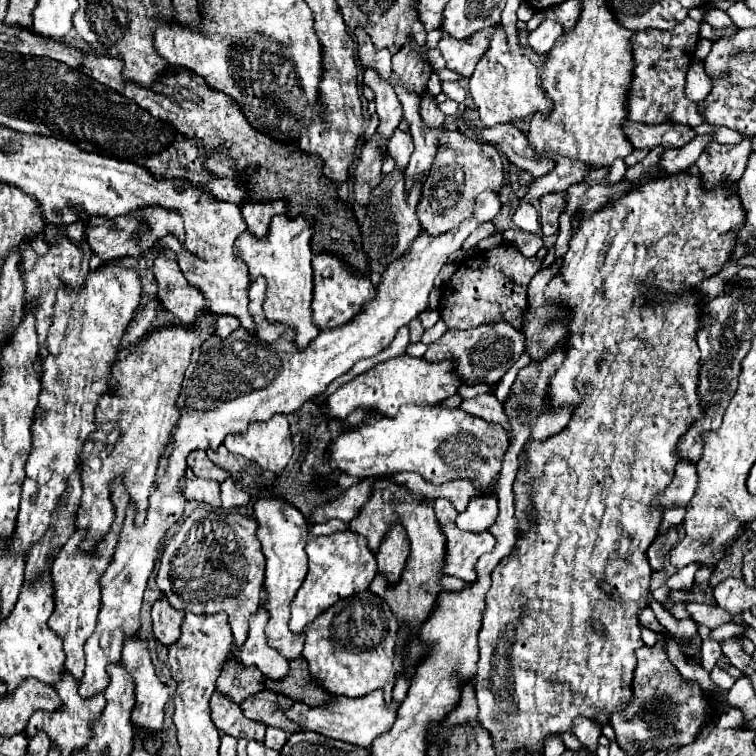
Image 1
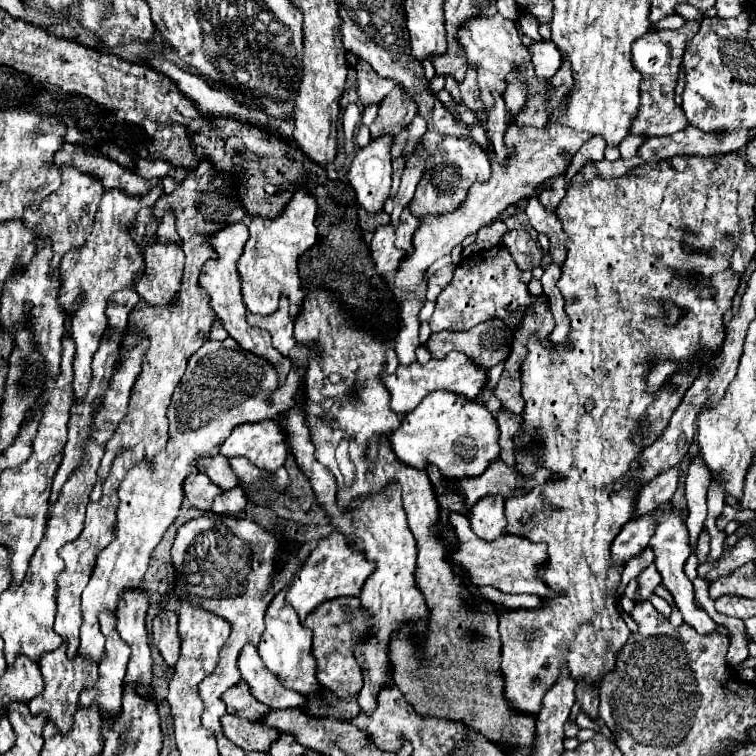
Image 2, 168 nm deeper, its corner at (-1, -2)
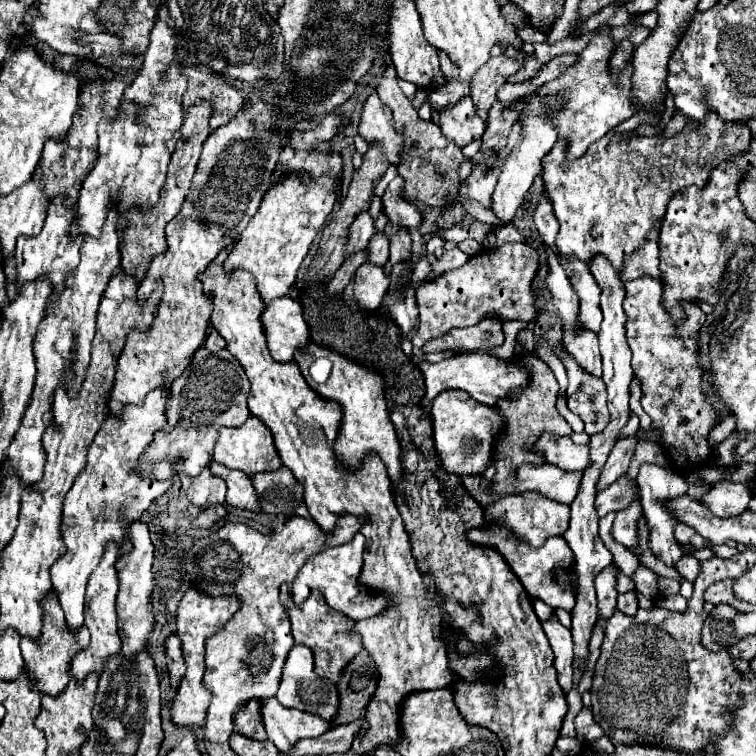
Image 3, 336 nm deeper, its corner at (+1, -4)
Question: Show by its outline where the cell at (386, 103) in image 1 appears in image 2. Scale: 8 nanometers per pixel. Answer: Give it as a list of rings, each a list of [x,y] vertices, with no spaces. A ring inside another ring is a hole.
[[[393,134],[375,136],[353,158],[349,182],[357,194],[357,202],[369,212],[379,212],[389,196],[393,140]]]

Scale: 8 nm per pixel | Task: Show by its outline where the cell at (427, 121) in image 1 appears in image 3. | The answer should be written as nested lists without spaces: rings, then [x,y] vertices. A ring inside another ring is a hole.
[[[375,234],[367,246],[367,262],[383,266],[389,258],[389,240],[385,234]]]

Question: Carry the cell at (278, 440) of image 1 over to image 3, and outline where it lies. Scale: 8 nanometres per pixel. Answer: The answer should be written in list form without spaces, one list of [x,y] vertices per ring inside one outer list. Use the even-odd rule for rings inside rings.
[[[251,416],[239,428],[223,428],[219,432],[219,440],[215,444],[213,460],[227,466],[227,468],[243,470],[247,476],[253,476],[253,474],[265,472],[265,470],[281,468],[281,460],[279,460],[279,454],[277,454],[277,448],[273,444],[273,436],[271,436],[269,428],[255,416]]]

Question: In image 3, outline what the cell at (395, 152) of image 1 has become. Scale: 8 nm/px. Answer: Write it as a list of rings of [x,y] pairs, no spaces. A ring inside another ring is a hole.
[[[397,176],[389,184],[383,196],[383,210],[393,224],[399,224],[399,226],[403,224],[407,228],[419,228],[419,224],[423,222],[423,212],[401,196],[401,186],[403,186],[401,176]]]

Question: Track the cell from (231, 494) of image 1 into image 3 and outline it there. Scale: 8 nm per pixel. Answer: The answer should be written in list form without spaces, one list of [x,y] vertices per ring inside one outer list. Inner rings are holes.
[[[225,506],[203,508],[203,510],[199,512],[199,516],[193,520],[193,526],[195,526],[195,528],[211,528],[211,526],[217,524],[223,516],[225,516]]]

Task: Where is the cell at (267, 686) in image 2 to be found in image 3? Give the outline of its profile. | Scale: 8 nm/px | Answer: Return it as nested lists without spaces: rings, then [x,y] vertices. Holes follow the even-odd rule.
[[[275,698],[263,702],[261,714],[263,714],[263,724],[267,730],[267,736],[281,754],[287,754],[299,740],[317,738],[317,736],[329,732],[329,728],[331,728],[319,716],[281,708],[281,704],[277,704]]]

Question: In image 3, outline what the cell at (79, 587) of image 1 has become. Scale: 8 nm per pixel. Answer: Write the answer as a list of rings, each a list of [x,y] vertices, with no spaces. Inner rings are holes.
[[[159,386],[151,390],[141,406],[127,404],[121,410],[121,416],[109,414],[99,432],[95,434],[89,454],[87,454],[87,466],[85,470],[75,478],[71,490],[65,496],[63,502],[63,516],[61,516],[61,538],[65,540],[67,552],[53,564],[51,568],[51,582],[59,596],[61,608],[65,612],[67,624],[71,630],[77,630],[83,624],[83,602],[85,602],[85,586],[89,580],[89,574],[99,564],[105,542],[109,540],[125,540],[125,520],[121,520],[121,508],[123,502],[129,496],[135,496],[137,502],[129,504],[125,508],[127,518],[139,518],[149,504],[165,494],[173,480],[157,480],[153,476],[139,472],[139,456],[145,452],[145,448],[153,442],[155,432],[169,432],[171,426],[165,418],[165,406],[169,400],[169,388]]]

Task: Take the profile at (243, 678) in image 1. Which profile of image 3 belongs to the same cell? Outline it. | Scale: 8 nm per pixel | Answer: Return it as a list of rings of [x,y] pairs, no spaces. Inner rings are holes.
[[[249,700],[249,704],[241,708],[241,712],[237,712],[235,724],[239,734],[253,740],[267,740],[267,732],[261,718],[261,700]]]

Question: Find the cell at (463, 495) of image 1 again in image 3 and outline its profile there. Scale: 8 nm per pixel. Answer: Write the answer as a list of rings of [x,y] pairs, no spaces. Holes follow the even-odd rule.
[[[523,464],[517,468],[517,476],[513,480],[503,480],[493,484],[491,492],[503,494],[523,494],[523,492],[541,492],[557,502],[571,504],[579,492],[583,472],[567,472],[553,464],[543,464],[541,468],[531,468],[531,464]]]

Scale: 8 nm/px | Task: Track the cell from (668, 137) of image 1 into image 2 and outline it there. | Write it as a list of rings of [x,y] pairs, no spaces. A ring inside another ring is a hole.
[[[687,126],[681,132],[675,132],[671,136],[651,136],[645,138],[645,142],[639,148],[639,156],[647,164],[659,164],[661,160],[673,158],[673,156],[717,156],[717,154],[729,154],[739,150],[751,140],[749,134],[713,134],[703,132],[699,128]]]

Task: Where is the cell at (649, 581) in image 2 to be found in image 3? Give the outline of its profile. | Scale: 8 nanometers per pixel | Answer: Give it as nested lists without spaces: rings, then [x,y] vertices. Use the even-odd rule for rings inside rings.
[[[631,590],[631,592],[627,592],[627,594],[621,594],[619,598],[617,598],[617,610],[619,612],[623,612],[623,614],[627,614],[627,616],[635,616],[637,614],[637,596],[635,596],[635,592]]]

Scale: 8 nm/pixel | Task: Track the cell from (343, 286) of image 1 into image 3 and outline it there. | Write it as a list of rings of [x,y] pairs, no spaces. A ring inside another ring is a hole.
[[[307,348],[307,352],[313,356],[307,360],[301,352],[295,352],[294,360],[301,368],[303,378],[307,380],[307,384],[323,398],[327,400],[335,400],[341,404],[343,410],[343,424],[341,424],[341,432],[335,440],[335,452],[337,458],[351,470],[359,468],[363,462],[363,456],[373,450],[379,454],[379,458],[383,460],[383,464],[387,466],[389,478],[391,480],[401,480],[401,448],[397,448],[397,436],[393,436],[393,424],[389,424],[389,412],[385,412],[385,396],[381,396],[381,388],[383,388],[383,380],[377,376],[377,372],[369,372],[369,368],[361,368],[359,364],[353,364],[353,360],[345,360],[345,356],[337,356],[331,350],[325,348]],[[316,358],[329,358],[333,362],[333,370],[331,376],[325,384],[317,384],[315,380],[311,380],[309,376],[309,367]]]

